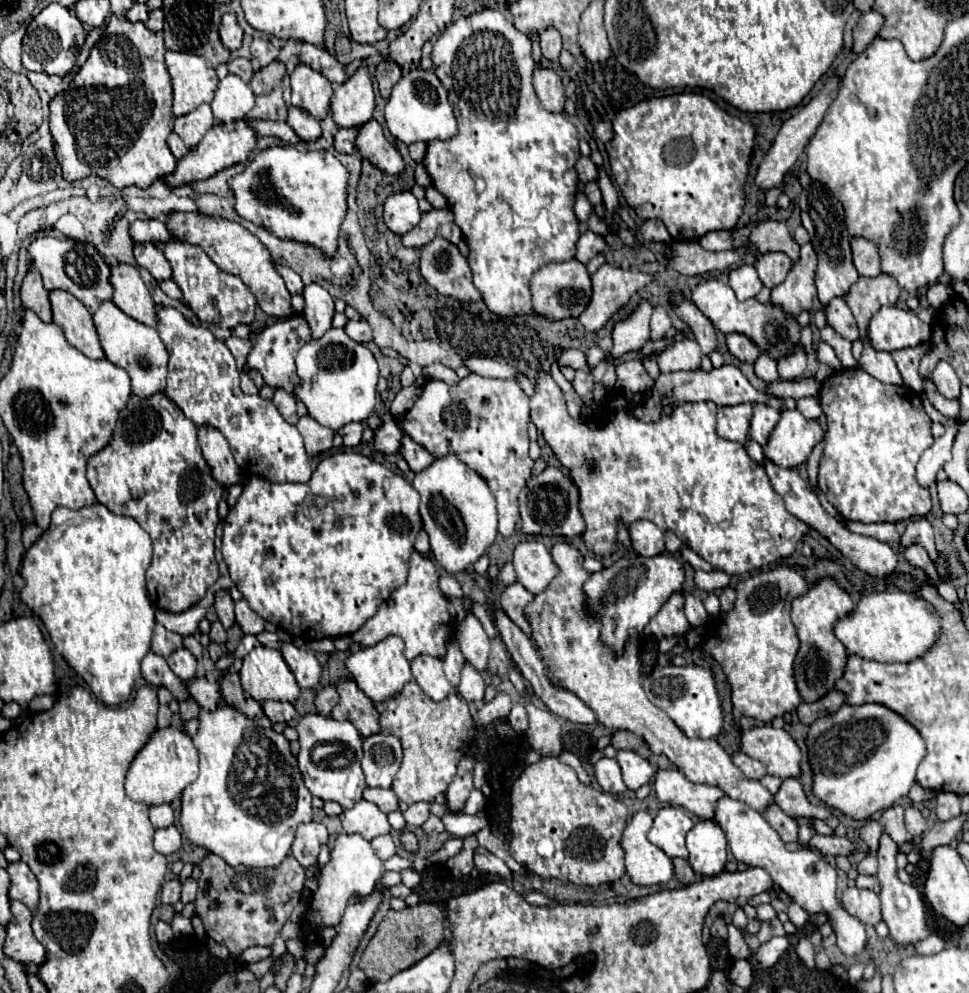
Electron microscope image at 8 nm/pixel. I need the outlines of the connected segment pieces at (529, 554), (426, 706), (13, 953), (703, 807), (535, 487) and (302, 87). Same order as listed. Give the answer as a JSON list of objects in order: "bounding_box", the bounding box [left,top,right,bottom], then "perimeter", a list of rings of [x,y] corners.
[{"bounding_box":[512,541,558,595],"perimeter":[[[522,541],[514,549],[512,563],[518,573],[518,583],[522,583],[534,595],[542,593],[558,575],[558,567],[552,561],[550,551],[538,541]]]},{"bounding_box":[374,681,476,805],"perimeter":[[[410,681],[396,697],[386,699],[374,705],[378,711],[380,731],[384,735],[394,735],[400,739],[404,749],[404,761],[392,783],[394,793],[406,805],[418,801],[434,801],[436,795],[446,793],[448,785],[456,775],[458,761],[470,751],[476,729],[466,701],[450,693],[444,701],[434,703],[430,697],[424,697],[416,681]]]},{"bounding_box":[4,901,46,965],"perimeter":[[[12,901],[12,921],[6,925],[8,937],[4,943],[4,953],[18,963],[42,965],[46,961],[46,949],[34,937],[32,931],[32,911],[20,903]]]},{"bounding_box":[654,769,724,819],"perimeter":[[[658,769],[654,791],[662,803],[684,807],[700,819],[714,817],[714,805],[724,795],[718,787],[688,781],[678,769]]]},{"bounding_box":[520,467,584,537],"perimeter":[[[546,467],[526,483],[520,497],[520,517],[524,517],[524,533],[528,535],[576,537],[584,531],[584,519],[578,511],[578,489],[572,479],[556,467]]]},{"bounding_box":[283,63,332,121],"perimeter":[[[300,63],[290,75],[290,86],[284,91],[283,99],[288,107],[294,106],[308,111],[314,119],[322,121],[328,115],[332,97],[330,81],[314,71],[310,65]]]}]

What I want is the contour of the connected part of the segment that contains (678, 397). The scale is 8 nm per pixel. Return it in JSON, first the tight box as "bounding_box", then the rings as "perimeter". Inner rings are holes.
{"bounding_box":[632,365,786,421],"perimeter":[[[724,365],[720,369],[712,369],[710,373],[696,369],[696,371],[676,371],[676,373],[662,373],[656,379],[654,385],[654,393],[648,399],[646,405],[638,405],[632,408],[632,414],[635,417],[648,417],[648,421],[656,421],[656,417],[660,417],[660,413],[670,415],[672,413],[672,405],[680,405],[680,401],[714,401],[716,405],[738,405],[738,403],[762,403],[762,405],[770,405],[778,411],[784,411],[786,407],[782,405],[780,397],[774,395],[766,395],[764,391],[754,389],[748,379],[740,373],[740,369],[736,365]]]}

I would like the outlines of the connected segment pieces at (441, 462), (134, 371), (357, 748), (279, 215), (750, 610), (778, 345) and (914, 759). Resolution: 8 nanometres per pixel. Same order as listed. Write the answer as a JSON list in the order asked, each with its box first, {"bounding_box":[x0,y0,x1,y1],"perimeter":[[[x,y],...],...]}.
[{"bounding_box":[414,455,498,571],"perimeter":[[[456,455],[436,459],[428,469],[416,473],[414,489],[420,493],[420,515],[430,537],[434,559],[448,571],[468,569],[494,543],[498,533],[496,499],[486,481],[468,469]]]},{"bounding_box":[94,301,168,397],"perimeter":[[[104,301],[100,309],[94,313],[94,325],[102,343],[102,349],[106,353],[106,359],[114,365],[120,365],[126,369],[132,381],[132,393],[138,397],[152,397],[152,393],[160,393],[166,387],[166,363],[168,363],[168,351],[158,337],[158,331],[152,327],[146,327],[144,323],[128,317],[124,311],[120,311],[112,301]]]},{"bounding_box":[296,713,366,809],"perimeter":[[[310,713],[298,721],[296,729],[300,735],[298,763],[308,791],[322,801],[336,801],[342,809],[350,809],[362,799],[362,791],[366,787],[360,767],[362,737],[356,727],[350,721],[336,721],[332,717],[322,717],[320,713]]]},{"bounding_box":[230,147,348,253],"perimeter":[[[270,147],[252,159],[246,169],[230,179],[230,187],[236,197],[236,211],[242,219],[248,219],[260,227],[266,227],[280,239],[296,239],[320,247],[324,253],[336,251],[338,229],[346,213],[346,183],[348,169],[330,151],[298,151],[296,147]]]},{"bounding_box":[704,565,808,723],"perimeter":[[[778,565],[740,581],[736,585],[734,609],[724,617],[722,625],[716,621],[706,625],[704,649],[722,665],[732,685],[734,717],[754,717],[768,723],[776,715],[790,713],[800,705],[792,673],[800,643],[790,621],[790,603],[806,591],[808,583],[802,575],[786,565]]]},{"bounding_box":[692,279,802,361],"perimeter":[[[708,279],[708,281],[702,281],[700,285],[696,285],[696,289],[692,291],[692,301],[712,321],[712,325],[720,333],[724,333],[724,335],[730,335],[730,333],[746,335],[752,343],[756,343],[756,347],[762,353],[766,353],[774,361],[780,361],[780,359],[788,357],[794,349],[800,347],[802,327],[800,327],[798,319],[790,317],[780,305],[760,303],[756,299],[738,301],[734,291],[718,279]]]},{"bounding_box":[806,703,926,819],"perimeter":[[[880,703],[842,705],[836,715],[822,717],[810,725],[806,745],[814,771],[814,795],[854,819],[868,819],[872,813],[888,809],[888,805],[894,805],[908,795],[910,787],[916,783],[916,769],[926,757],[926,743],[914,725]]]}]

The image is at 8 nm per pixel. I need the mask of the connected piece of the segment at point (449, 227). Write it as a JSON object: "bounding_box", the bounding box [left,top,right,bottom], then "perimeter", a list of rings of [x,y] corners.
{"bounding_box":[402,207,462,247],"perimeter":[[[448,207],[422,213],[420,223],[412,231],[402,235],[402,243],[406,247],[422,247],[436,237],[448,239],[450,243],[460,243],[460,239],[462,239],[462,233],[456,227],[452,211]]]}

